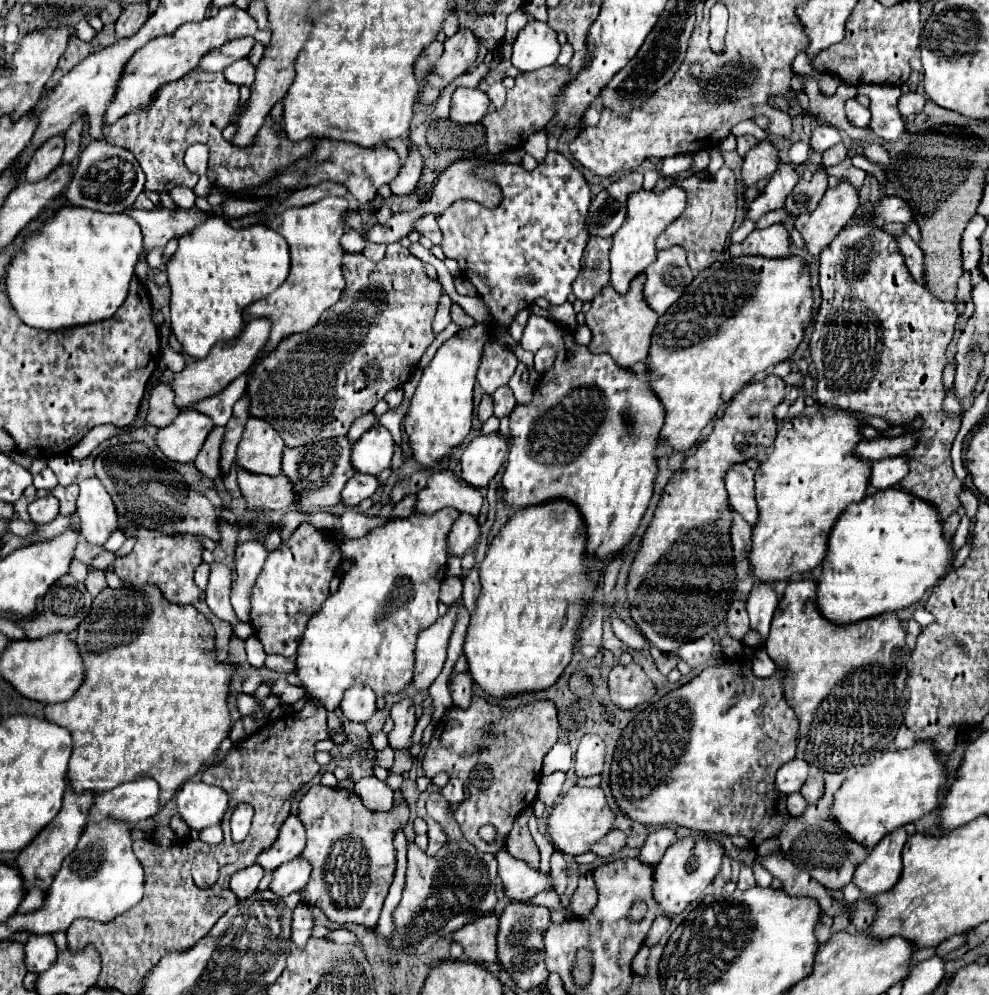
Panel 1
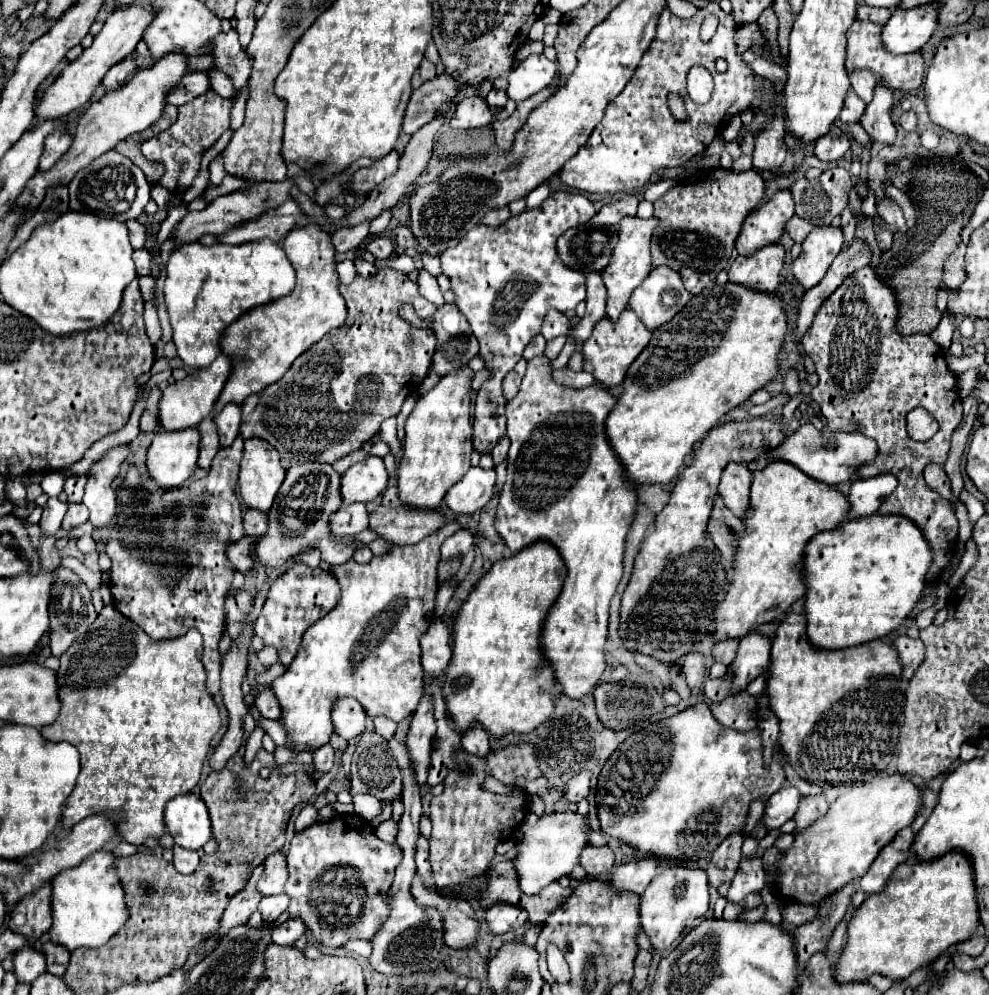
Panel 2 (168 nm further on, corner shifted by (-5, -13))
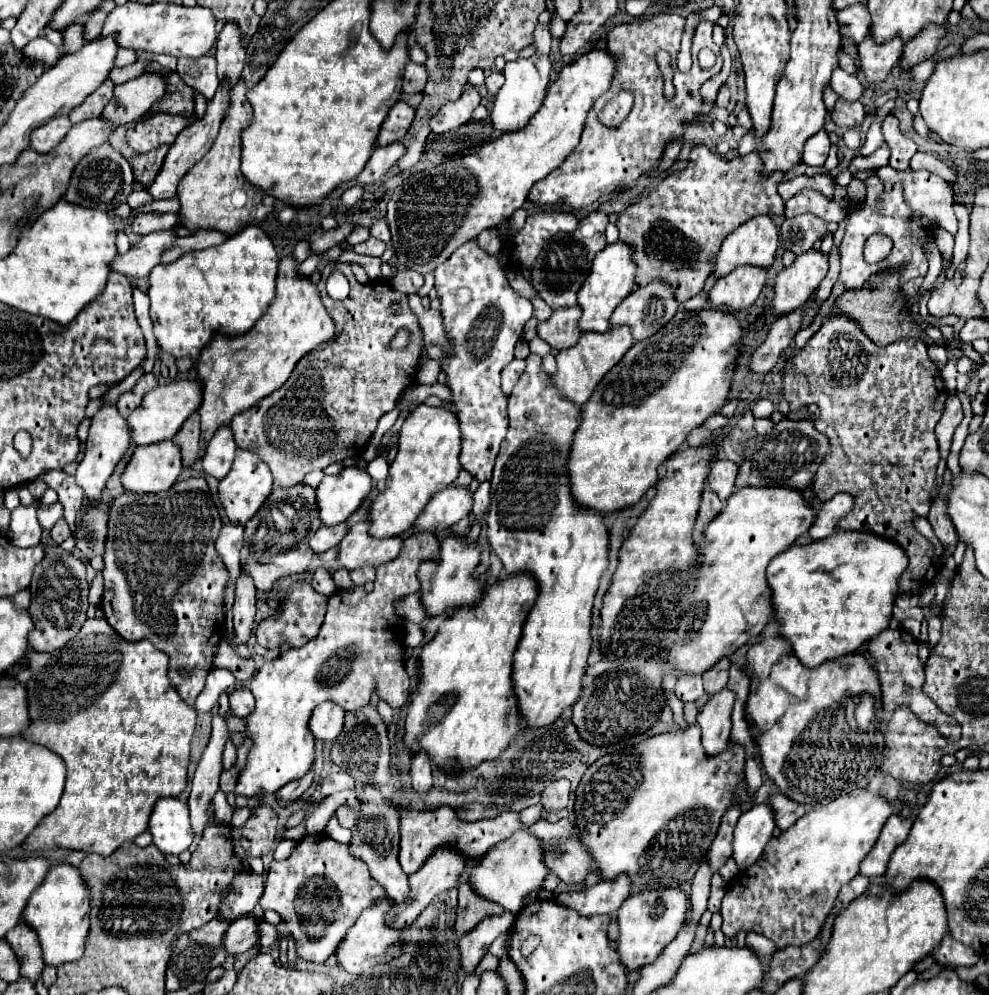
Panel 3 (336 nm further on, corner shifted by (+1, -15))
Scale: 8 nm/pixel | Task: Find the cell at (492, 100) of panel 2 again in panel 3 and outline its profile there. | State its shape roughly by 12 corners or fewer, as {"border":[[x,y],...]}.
{"border":[[491,73],[485,79],[487,91],[495,95],[503,85],[503,73]]}

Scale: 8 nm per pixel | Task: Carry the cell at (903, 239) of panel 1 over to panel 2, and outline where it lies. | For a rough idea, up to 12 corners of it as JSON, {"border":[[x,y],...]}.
{"border":[[887,197],[877,201],[879,215],[885,223],[899,227],[907,235],[907,225],[901,209]]}

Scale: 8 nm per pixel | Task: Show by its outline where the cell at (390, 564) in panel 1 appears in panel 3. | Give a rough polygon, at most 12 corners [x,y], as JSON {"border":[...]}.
{"border":[[431,533],[327,601],[315,639],[265,663],[235,795],[313,763],[309,717],[411,697],[393,603],[419,591]]}

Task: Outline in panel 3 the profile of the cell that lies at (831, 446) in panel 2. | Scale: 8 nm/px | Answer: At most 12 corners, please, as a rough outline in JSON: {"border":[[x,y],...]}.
{"border":[[811,421],[749,439],[735,487],[807,489],[829,453]]}

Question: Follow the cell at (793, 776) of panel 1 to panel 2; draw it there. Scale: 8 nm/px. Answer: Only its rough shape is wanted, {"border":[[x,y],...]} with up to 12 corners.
{"border":[[789,785],[765,805],[763,823],[779,829],[797,813],[801,793]]}

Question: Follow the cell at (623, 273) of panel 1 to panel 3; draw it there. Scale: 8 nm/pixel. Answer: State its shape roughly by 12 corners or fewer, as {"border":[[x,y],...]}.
{"border":[[621,241],[597,253],[577,305],[579,331],[609,331],[635,289],[633,251]]}

